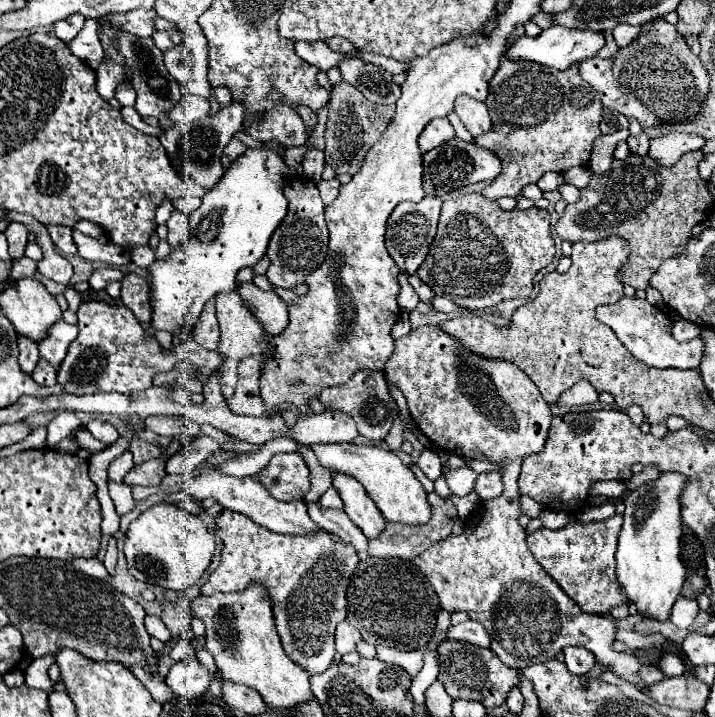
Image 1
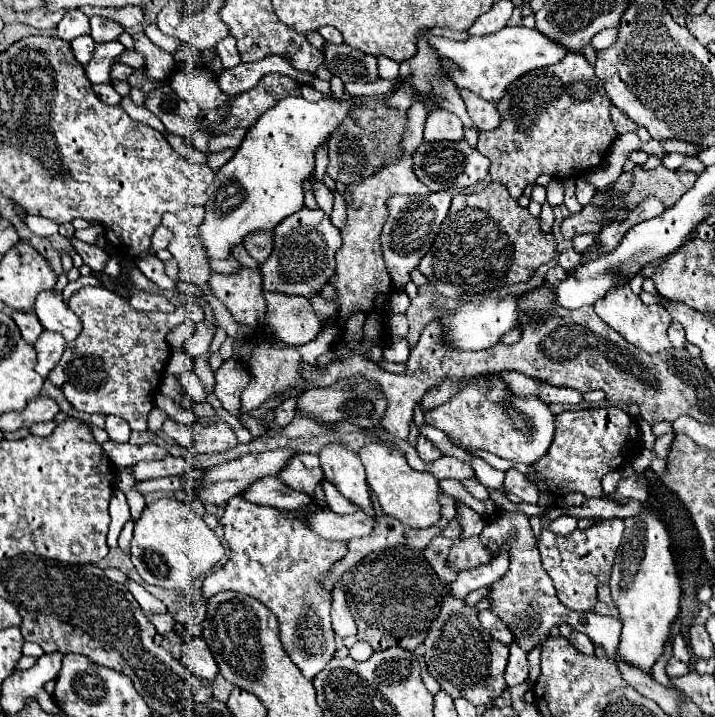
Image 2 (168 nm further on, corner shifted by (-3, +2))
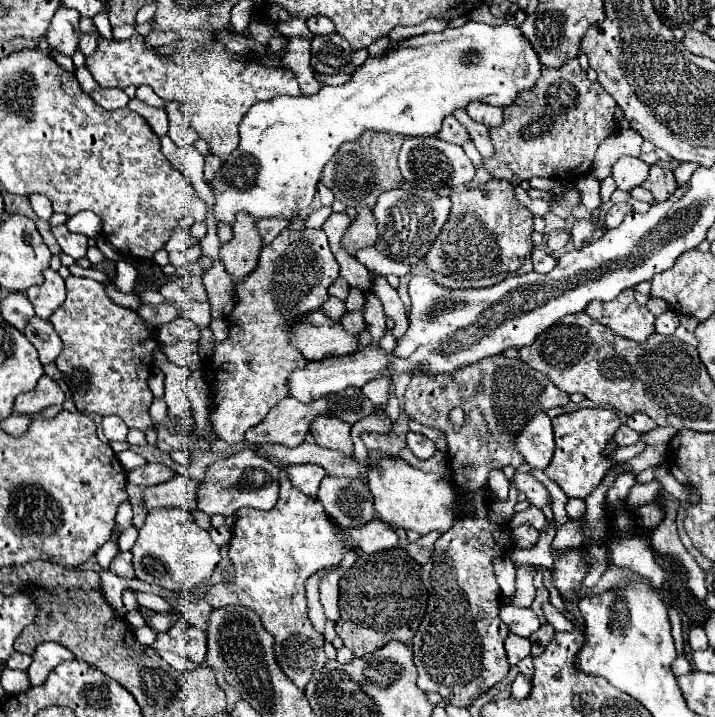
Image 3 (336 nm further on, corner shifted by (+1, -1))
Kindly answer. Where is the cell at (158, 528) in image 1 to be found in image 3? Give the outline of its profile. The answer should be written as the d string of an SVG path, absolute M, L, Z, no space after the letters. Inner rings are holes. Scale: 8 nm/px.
M179 507L151 511L139 531L135 545L131 547L131 553L137 579L157 583L171 591L191 591L197 585L207 583L221 559L219 547L211 541L209 533L195 525L189 511Z

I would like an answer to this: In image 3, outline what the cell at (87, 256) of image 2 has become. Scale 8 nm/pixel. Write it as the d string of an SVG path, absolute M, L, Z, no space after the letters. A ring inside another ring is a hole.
M57 225L51 229L57 243L61 245L61 251L71 255L73 259L81 259L85 257L85 251L87 251L87 237L85 235L79 235L79 233L71 233L67 229L67 225Z

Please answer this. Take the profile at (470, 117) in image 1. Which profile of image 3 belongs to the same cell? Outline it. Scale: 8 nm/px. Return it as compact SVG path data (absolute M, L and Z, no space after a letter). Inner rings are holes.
M473 101L471 105L467 105L467 113L473 121L477 123L483 123L487 125L489 129L491 127L499 127L503 123L503 109L499 107L491 107L487 103L481 103L481 101Z

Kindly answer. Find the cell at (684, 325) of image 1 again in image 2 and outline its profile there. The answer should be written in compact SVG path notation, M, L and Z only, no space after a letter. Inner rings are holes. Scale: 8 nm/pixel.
M671 322L667 334L669 334L669 340L671 340L671 344L673 344L675 348L687 348L685 330L683 330L683 326L681 326L679 322Z

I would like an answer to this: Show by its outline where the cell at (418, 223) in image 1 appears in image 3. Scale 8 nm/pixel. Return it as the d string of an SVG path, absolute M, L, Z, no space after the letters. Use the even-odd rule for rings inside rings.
M403 185L381 193L377 205L373 207L373 215L377 219L377 231L379 231L375 247L395 261L407 265L419 263L427 255L435 239L439 237L449 217L449 209L451 209L449 197L441 197L435 191L419 189L413 185Z

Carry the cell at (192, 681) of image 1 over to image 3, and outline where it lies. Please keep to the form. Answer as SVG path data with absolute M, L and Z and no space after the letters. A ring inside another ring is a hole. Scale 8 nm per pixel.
M189 625L175 641L175 653L201 665L207 653L207 633L199 627Z

